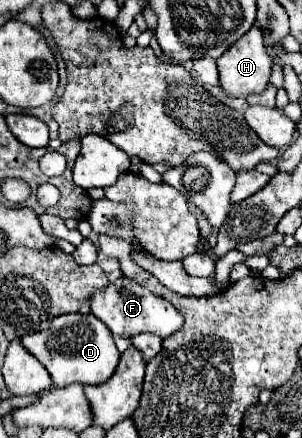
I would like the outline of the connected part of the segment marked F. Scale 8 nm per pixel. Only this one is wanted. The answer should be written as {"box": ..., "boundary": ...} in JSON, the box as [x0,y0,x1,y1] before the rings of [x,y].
{"box":[89,278,185,338],"boundary":[[[117,278],[113,284],[101,290],[95,290],[89,300],[91,300],[91,314],[95,314],[101,322],[105,322],[105,326],[115,336],[131,338],[141,332],[153,332],[153,334],[159,334],[161,338],[167,338],[169,334],[179,330],[185,322],[183,314],[177,308],[173,308],[171,302],[153,294],[145,286],[131,282],[129,278]]]}

